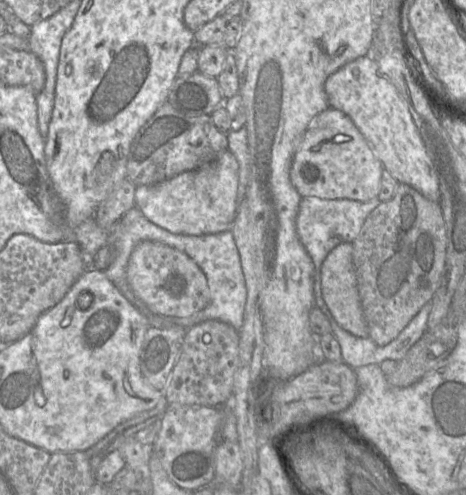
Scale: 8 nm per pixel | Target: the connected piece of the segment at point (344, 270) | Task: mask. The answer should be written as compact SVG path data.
M341 243L329 252L321 265L320 278L323 299L336 322L350 334L368 338L369 328L360 301L353 263L353 243Z

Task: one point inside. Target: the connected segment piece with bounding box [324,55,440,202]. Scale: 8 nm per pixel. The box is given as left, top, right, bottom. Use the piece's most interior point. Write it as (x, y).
(358, 89)

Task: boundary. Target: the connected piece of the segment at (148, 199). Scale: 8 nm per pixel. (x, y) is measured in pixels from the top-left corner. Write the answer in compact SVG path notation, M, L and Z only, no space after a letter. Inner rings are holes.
M230 150L197 169L168 180L135 187L134 200L145 218L173 234L201 236L232 230L237 213L239 164Z

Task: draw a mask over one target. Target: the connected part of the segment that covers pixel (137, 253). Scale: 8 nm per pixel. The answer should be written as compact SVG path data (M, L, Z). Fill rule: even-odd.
M143 241L135 246L129 258L126 277L131 290L146 305L151 315L187 318L210 302L210 290L202 270L185 253L162 243Z

